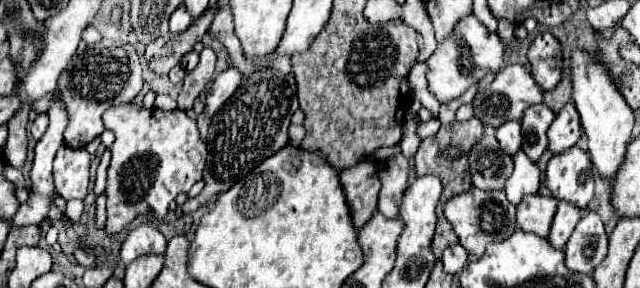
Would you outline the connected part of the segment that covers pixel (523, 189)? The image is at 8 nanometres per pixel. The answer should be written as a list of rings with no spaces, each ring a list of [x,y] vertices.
[[[522,150],[512,160],[514,160],[514,172],[506,182],[506,196],[514,206],[518,206],[524,196],[538,194],[540,170],[536,164],[528,160],[528,156],[524,156]]]

